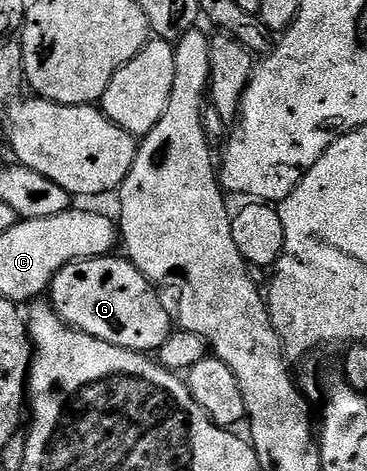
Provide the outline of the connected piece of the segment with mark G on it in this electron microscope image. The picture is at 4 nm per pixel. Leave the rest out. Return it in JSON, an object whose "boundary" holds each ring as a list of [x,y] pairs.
{"boundary":[[[108,255],[105,257],[86,257],[84,261],[74,261],[61,267],[52,278],[49,286],[49,304],[57,316],[73,329],[79,329],[93,339],[104,341],[129,351],[154,354],[173,331],[173,317],[165,306],[159,302],[160,294],[156,286],[137,271],[137,267],[126,256]]]}

